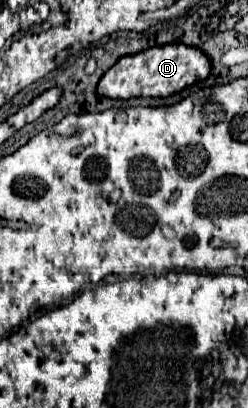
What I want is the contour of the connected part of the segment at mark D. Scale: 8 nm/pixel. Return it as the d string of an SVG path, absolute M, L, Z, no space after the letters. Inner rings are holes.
M165 44L165 46L153 46L139 54L121 56L121 60L109 68L107 74L103 74L97 94L105 98L119 98L129 100L137 96L151 96L151 98L165 98L175 92L181 92L183 88L205 80L211 70L211 60L199 50L185 44Z

